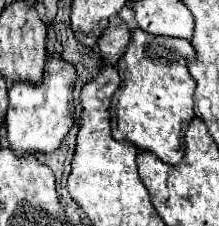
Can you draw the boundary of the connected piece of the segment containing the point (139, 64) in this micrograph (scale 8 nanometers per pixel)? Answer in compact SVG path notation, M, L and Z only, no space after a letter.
M141 28L131 30L131 40L127 44L127 52L119 58L117 70L121 78L118 90L111 98L111 136L115 140L125 140L141 150L153 152L157 158L163 162L179 164L183 158L183 136L193 120L193 78L189 74L187 62L193 60L195 50L191 42L183 38L163 38L163 36L153 36L149 32L143 32Z

